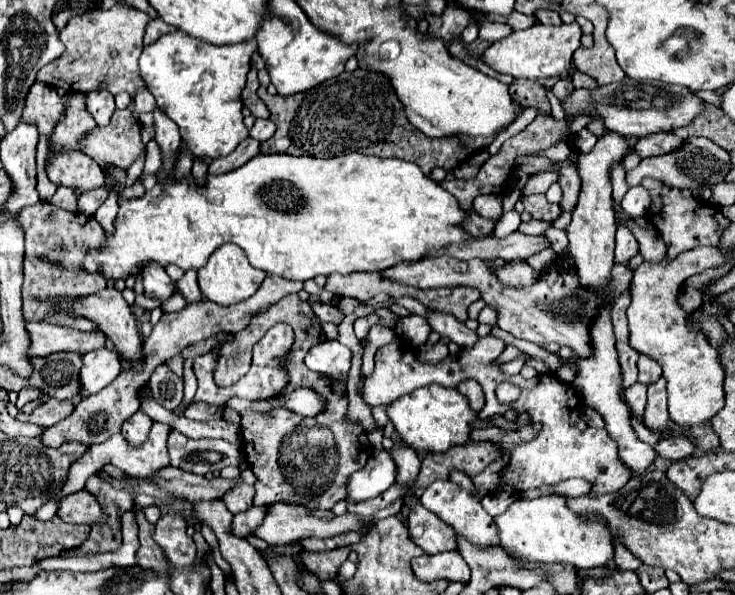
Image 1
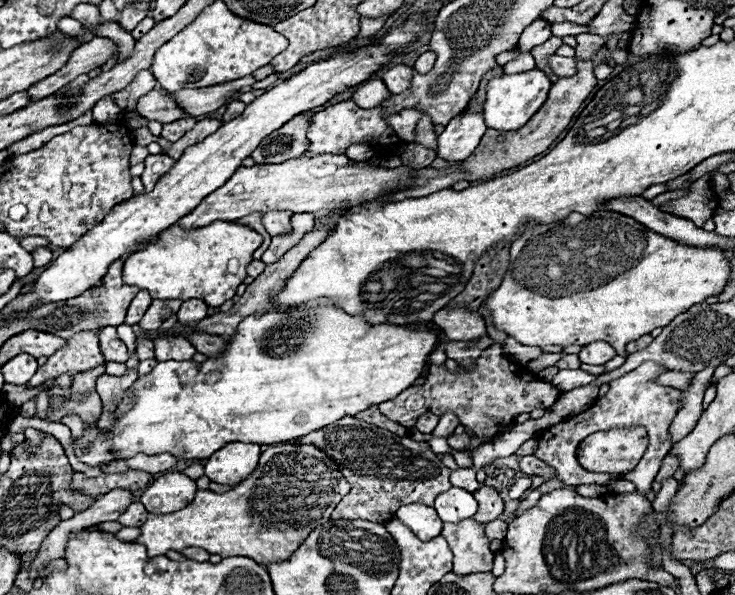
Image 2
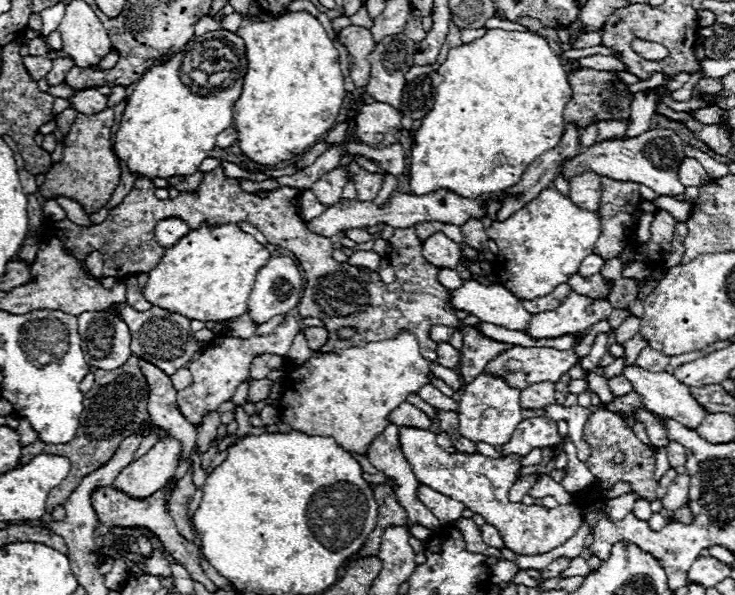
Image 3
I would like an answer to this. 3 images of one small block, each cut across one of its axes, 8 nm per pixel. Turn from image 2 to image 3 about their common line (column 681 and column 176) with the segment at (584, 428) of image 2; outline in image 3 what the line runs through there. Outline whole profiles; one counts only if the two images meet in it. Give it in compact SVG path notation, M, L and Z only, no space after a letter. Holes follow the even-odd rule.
M288 316L272 334L268 336L252 336L252 338L222 338L218 342L218 346L208 348L206 352L202 352L202 356L198 360L192 360L186 364L186 368L192 374L192 384L180 392L176 392L176 404L180 408L180 412L184 414L184 418L188 418L188 422L192 424L200 424L202 416L206 416L204 412L212 412L216 410L222 402L228 402L236 388L244 382L250 380L250 364L256 356L262 354L286 354L290 350L290 344L294 340L294 336L300 330L300 320L294 316Z

